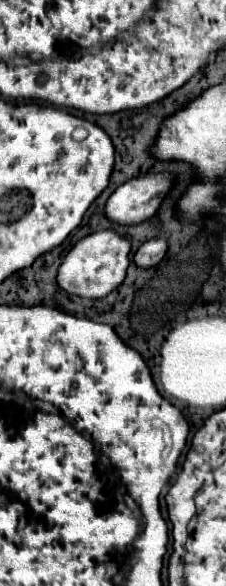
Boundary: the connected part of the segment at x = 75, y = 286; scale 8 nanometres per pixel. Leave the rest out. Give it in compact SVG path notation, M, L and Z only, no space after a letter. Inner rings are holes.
M102 230L94 232L86 238L82 238L64 258L56 282L60 288L64 288L68 294L80 296L80 298L104 298L110 294L114 288L118 288L126 276L128 268L128 254L130 254L130 240L112 232L112 230Z

